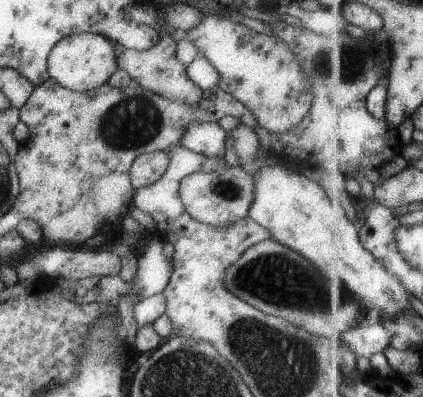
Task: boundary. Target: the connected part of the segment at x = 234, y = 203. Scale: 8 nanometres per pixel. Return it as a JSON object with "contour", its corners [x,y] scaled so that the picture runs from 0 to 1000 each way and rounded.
{"contour":[[[570,416],[537,421],[525,433],[461,433],[426,456],[423,496],[456,552],[478,564],[530,574],[589,544],[603,496],[603,453]]]}

